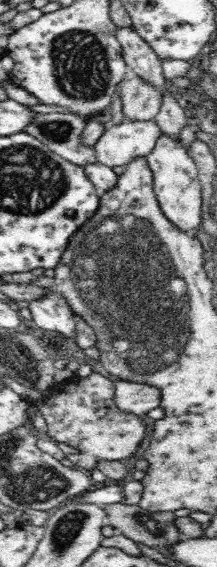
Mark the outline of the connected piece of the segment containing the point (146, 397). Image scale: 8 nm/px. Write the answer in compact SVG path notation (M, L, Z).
M117 380L114 386L114 402L125 413L140 416L160 405L160 391L152 385Z

